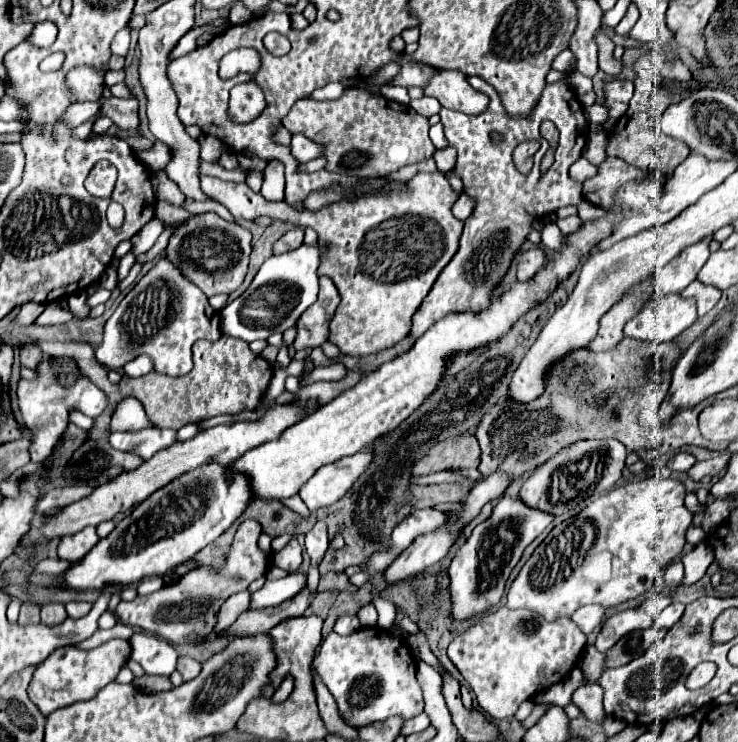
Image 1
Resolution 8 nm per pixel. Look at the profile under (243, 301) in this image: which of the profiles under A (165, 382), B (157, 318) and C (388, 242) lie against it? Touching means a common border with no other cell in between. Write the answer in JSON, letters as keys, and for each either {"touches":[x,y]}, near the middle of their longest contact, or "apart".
{"A":{"touches":[236,337]},"B":{"touches":[220,323]},"C":{"touches":[319,259]}}

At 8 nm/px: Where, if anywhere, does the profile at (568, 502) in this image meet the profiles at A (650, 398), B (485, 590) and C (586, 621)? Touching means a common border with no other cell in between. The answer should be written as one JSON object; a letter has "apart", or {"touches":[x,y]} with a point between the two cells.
{"A":{"touches":[580,440]},"B":{"touches":[534,508]},"C":"apart"}

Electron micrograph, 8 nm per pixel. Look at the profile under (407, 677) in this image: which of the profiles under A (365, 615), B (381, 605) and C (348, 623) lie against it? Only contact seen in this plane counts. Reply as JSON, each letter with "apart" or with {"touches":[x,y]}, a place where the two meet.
{"A":{"touches":[367,626]},"B":{"touches":[382,628]},"C":{"touches":[346,634]}}

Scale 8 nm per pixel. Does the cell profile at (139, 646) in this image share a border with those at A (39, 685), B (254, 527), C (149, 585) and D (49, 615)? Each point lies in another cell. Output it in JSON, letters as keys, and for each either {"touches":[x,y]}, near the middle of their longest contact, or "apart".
{"A":{"touches":[131,649]},"B":{"touches":[156,635]},"C":"apart","D":"apart"}

